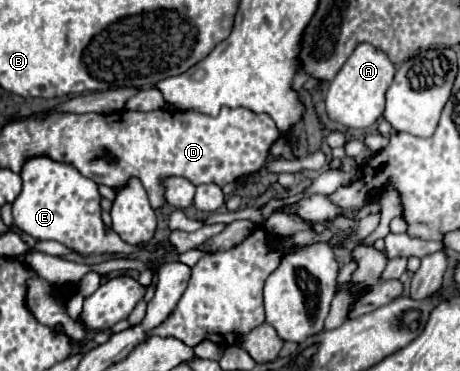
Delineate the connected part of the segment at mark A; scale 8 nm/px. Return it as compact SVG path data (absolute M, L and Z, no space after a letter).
M360 43L354 49L354 53L346 59L338 75L332 79L332 83L328 85L328 93L324 99L328 117L336 123L342 123L344 127L354 127L354 129L370 127L384 113L384 93L390 87L394 73L396 67L392 65L386 53L382 53L370 43Z

